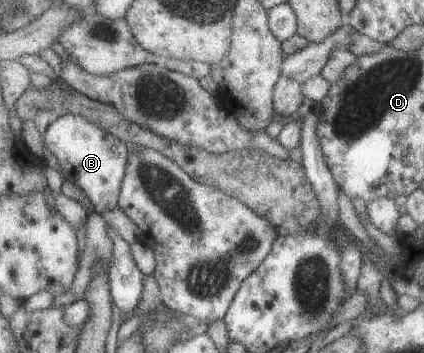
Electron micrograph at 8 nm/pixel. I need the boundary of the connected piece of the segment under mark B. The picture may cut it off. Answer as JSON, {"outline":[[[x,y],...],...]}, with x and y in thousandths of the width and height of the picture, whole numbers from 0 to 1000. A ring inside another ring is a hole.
{"outline":[[[165,320],[123,331],[104,374],[101,405],[132,445],[146,487],[208,558],[217,601],[236,609],[241,598],[274,589],[304,439],[300,411],[219,346]]]}

